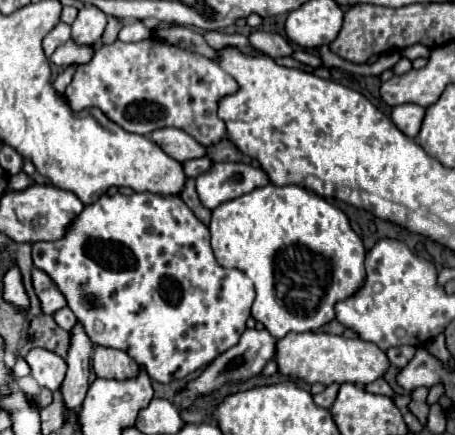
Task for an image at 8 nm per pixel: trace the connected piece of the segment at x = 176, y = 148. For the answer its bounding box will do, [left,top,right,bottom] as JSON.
[149,128,205,162]

